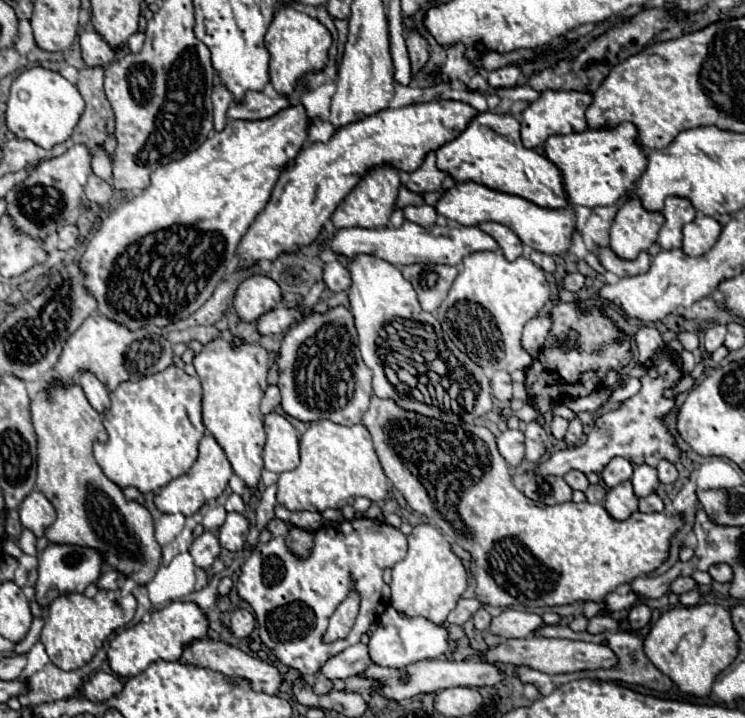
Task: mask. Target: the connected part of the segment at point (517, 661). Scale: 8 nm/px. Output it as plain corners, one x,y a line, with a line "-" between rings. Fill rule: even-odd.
529,637
529,639
507,639
497,647
489,649
485,659
489,663
501,661
511,665
529,665
541,673
571,673
583,669
609,669
617,665
617,657
605,645
585,643
585,641
569,641
569,639
545,639
545,637

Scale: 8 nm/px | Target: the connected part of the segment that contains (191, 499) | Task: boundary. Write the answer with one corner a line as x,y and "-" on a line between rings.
205,433
201,443
199,443
199,457
195,461
195,465
191,467
191,471
179,479
173,479
169,485
165,485
161,489
161,493
155,497
155,505
159,511
163,513
183,513
183,515
193,515
195,511
199,511
201,505
217,499
223,489
227,487
227,481
231,479
233,469
231,463
223,451
223,447
213,439
213,435

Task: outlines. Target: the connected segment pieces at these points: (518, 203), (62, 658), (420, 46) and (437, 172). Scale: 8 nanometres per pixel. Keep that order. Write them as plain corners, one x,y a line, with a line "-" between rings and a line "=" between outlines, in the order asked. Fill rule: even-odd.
473,181
459,183
459,187
455,185
447,191
443,191
443,197
437,201
435,211
437,211
437,215
453,219
459,225
479,225
483,221
497,221
497,223
513,229
525,245
533,247
535,251
549,253
549,255
559,255
559,253
567,251
567,247
571,243
573,227
575,227
573,207
543,209
543,207
537,207
535,203
531,203
527,199
521,199
517,195
499,193
499,191
487,189
485,185
479,185
479,183
473,183
=
121,589
99,591
93,599
85,597
83,593
63,593
47,609
47,619
41,631
41,643
45,645
51,663
55,663
59,669
71,671
83,667
85,663
89,663
89,659
93,659
97,649
115,629
121,629
131,623
135,609
135,597
131,593
123,595
=
411,33
407,37
407,49
409,49
409,59
411,59
411,71
413,75
419,73
425,63
429,61
429,53
427,53
427,41
419,35
419,33
=
431,151
431,153
427,153
423,165
407,177
407,187
409,187
411,191
415,191
415,193
439,191
445,177
447,177
447,173
441,171
441,169
435,165
435,153

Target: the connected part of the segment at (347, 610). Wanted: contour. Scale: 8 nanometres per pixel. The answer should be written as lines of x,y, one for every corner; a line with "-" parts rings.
351,581
351,591
349,597
337,607
337,611
333,613
327,631
323,633
323,641
325,643
333,643
339,639
345,639
349,635
349,631
353,629
353,623
357,619
359,613
359,593
355,589
355,581

